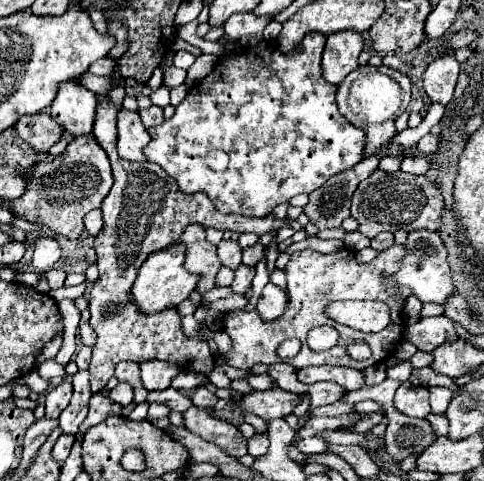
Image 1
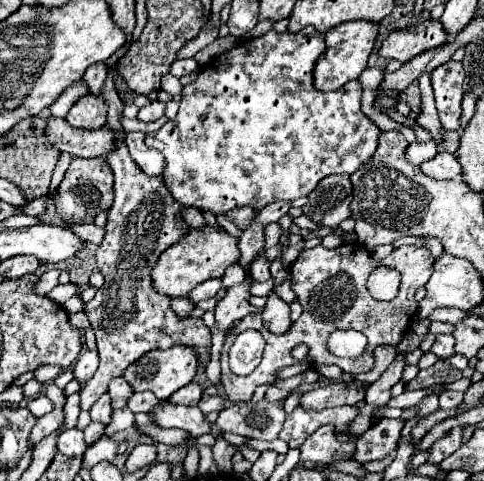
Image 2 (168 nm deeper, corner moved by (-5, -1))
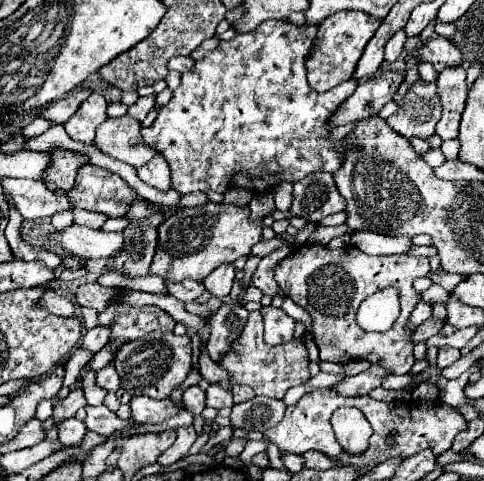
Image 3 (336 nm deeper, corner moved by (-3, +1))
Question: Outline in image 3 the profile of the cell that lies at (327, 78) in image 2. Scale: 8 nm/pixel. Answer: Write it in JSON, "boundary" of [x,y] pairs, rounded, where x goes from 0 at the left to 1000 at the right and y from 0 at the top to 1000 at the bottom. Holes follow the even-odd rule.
{"boundary":[[[707,23],[707,27],[694,27],[686,35],[669,40],[669,48],[657,52],[657,77],[645,94],[640,119],[632,123],[636,177],[649,189],[669,193],[669,189],[727,164],[727,156],[736,148],[736,131],[740,131],[756,89],[764,85],[764,77],[777,69],[781,56],[785,56],[785,40],[777,40],[760,27],[744,27],[744,23]]]}

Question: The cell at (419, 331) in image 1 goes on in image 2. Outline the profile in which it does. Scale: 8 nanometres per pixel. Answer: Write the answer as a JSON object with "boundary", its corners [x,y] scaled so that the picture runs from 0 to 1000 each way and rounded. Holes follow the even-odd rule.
{"boundary":[[[905,696],[901,713],[893,717],[893,734],[909,746],[926,746],[938,738],[938,701],[934,696]]]}

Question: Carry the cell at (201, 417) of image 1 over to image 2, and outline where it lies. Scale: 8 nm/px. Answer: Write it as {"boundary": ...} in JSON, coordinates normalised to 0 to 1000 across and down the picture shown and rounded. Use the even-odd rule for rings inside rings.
{"boundary":[[[335,834],[331,846],[318,846],[310,854],[310,867],[326,888],[368,888],[368,892],[384,896],[393,909],[434,900],[434,888],[438,888],[421,871],[421,863],[409,846],[355,842],[351,834]]]}

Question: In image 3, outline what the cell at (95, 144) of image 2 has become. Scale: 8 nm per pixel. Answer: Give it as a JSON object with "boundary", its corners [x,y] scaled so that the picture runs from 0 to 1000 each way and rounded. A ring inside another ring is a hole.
{"boundary":[[[264,239],[244,247],[219,247],[198,268],[198,289],[190,301],[207,318],[231,331],[248,331],[273,347],[293,347],[322,318],[322,310],[302,301],[289,285],[289,252]]]}

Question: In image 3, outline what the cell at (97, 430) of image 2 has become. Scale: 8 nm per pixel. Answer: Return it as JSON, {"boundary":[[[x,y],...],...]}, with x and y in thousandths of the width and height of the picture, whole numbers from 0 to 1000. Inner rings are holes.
{"boundary":[[[207,842],[207,846],[178,846],[178,871],[174,871],[174,884],[186,892],[186,896],[198,896],[198,900],[211,900],[219,909],[244,900],[244,896],[256,896],[260,888],[277,888],[281,879],[273,879],[273,871],[248,871],[236,854],[227,854],[219,842]]]}

